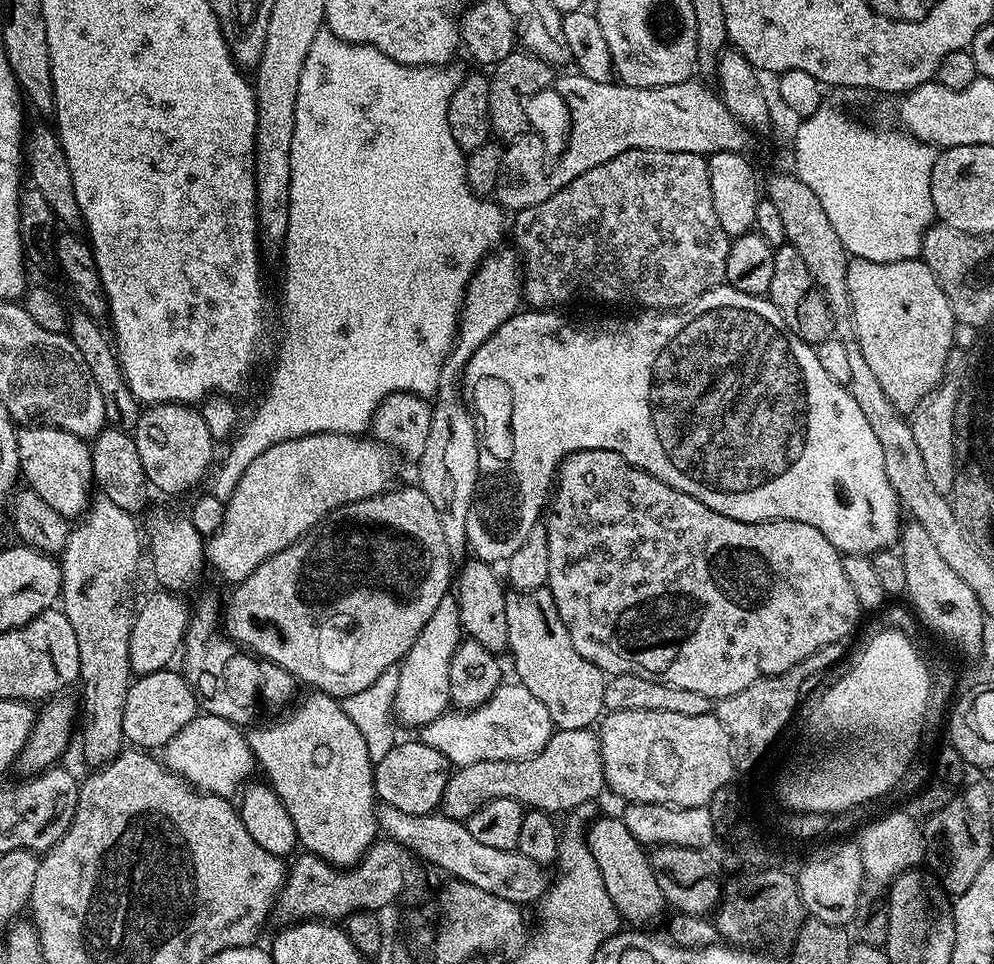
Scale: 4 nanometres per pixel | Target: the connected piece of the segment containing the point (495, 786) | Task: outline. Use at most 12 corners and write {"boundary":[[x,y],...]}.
{"boundary":[[592,728],[553,731],[530,758],[459,765],[439,811],[494,798],[569,813],[605,791]]}

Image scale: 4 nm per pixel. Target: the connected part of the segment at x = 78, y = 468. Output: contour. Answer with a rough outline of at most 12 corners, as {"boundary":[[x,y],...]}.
{"boundary":[[32,422],[16,433],[20,476],[58,514],[94,496],[89,441]]}

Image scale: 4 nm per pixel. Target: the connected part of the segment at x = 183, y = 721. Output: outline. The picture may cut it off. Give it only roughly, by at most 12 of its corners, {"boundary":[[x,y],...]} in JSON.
{"boundary":[[179,671],[136,676],[122,730],[129,745],[163,749],[198,714]]}

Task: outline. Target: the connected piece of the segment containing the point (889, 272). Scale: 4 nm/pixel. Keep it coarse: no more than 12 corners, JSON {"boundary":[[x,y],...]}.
{"boundary":[[852,258],[862,355],[911,413],[940,387],[958,327],[920,258]]}

